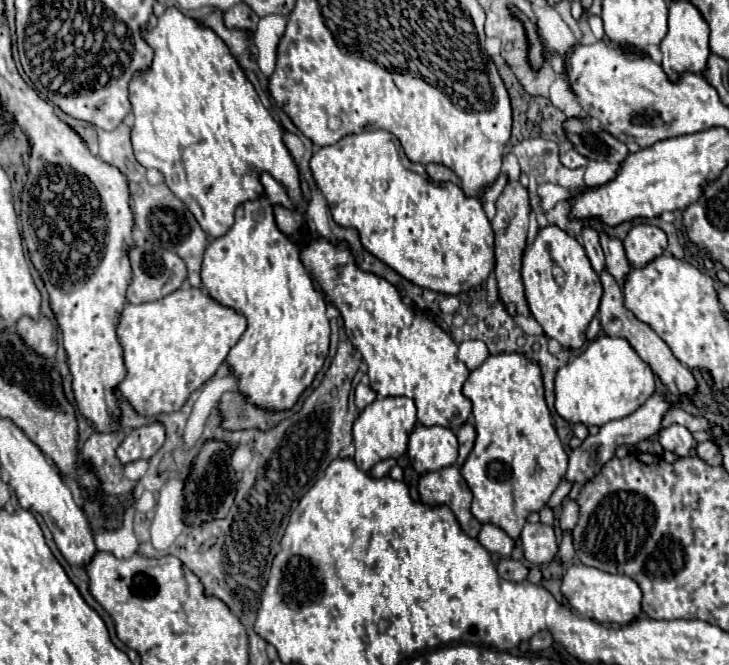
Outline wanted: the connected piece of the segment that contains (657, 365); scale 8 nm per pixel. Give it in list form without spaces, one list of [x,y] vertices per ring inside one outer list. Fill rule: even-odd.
[[[604,268],[600,272],[600,280],[602,280],[602,286],[604,286],[604,296],[602,296],[602,302],[600,302],[600,324],[602,324],[602,330],[608,334],[608,336],[620,336],[620,338],[626,338],[632,348],[638,352],[638,356],[652,368],[652,372],[664,382],[664,386],[674,394],[674,396],[692,396],[696,392],[696,380],[694,376],[690,374],[690,370],[686,366],[682,366],[674,354],[670,352],[670,348],[664,344],[664,340],[658,338],[658,334],[644,322],[640,322],[628,308],[624,308],[624,296],[622,296],[622,290],[620,290],[620,284],[616,282],[616,278]]]

